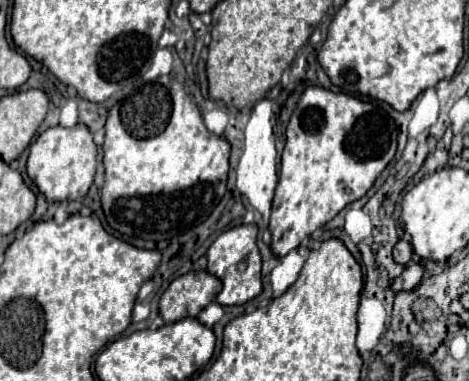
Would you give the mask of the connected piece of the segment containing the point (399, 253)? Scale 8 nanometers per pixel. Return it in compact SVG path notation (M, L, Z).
M402 237L394 245L394 261L402 263L402 265L408 265L412 261L412 247L410 247L410 241L406 237Z

